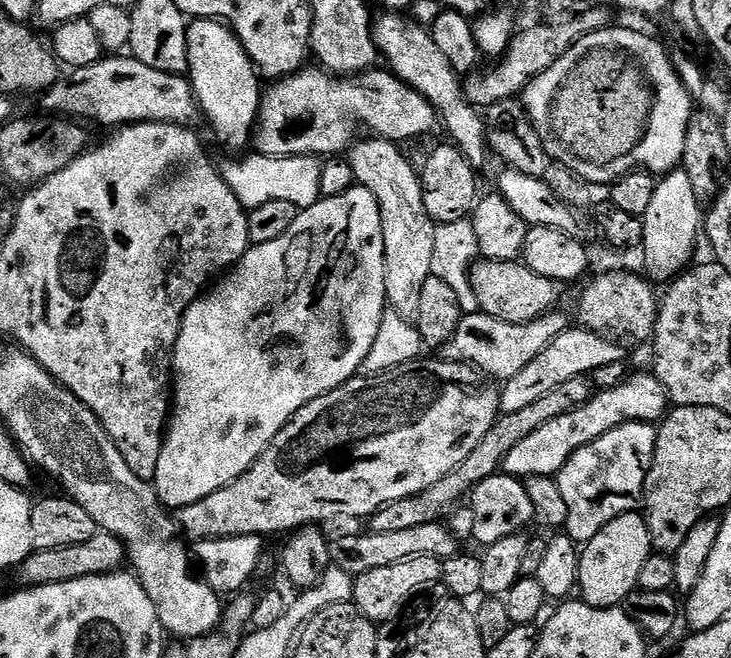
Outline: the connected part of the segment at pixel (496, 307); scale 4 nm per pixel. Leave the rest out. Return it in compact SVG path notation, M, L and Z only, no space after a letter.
M481 259L470 270L470 288L476 291L479 311L497 316L499 320L525 324L534 322L539 316L553 311L560 300L561 285L555 280L530 270L519 259L491 260Z

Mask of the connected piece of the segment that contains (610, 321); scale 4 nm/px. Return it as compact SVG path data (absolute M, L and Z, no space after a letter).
M604 272L594 277L580 292L579 323L601 334L628 335L636 340L632 342L651 341L658 315L658 292L656 296L654 289L640 272Z

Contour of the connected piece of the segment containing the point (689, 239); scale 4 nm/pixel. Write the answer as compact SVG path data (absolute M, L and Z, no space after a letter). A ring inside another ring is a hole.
M682 168L673 169L667 173L656 185L654 199L642 218L642 249L644 248L644 269L645 275L649 281L659 284L669 283L677 276L681 275L690 265L691 258L696 248L698 230L702 228L702 216L700 220L700 202L699 195L693 183L690 182L688 173Z

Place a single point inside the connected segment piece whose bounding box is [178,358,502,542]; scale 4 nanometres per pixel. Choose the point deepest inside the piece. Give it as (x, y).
(378, 438)

